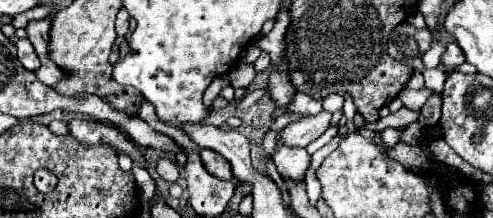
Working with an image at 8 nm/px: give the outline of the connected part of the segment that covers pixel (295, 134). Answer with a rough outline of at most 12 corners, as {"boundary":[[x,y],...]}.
{"boundary":[[331,114],[299,118],[269,130],[261,148],[269,156],[279,146],[305,148],[329,128]]}

